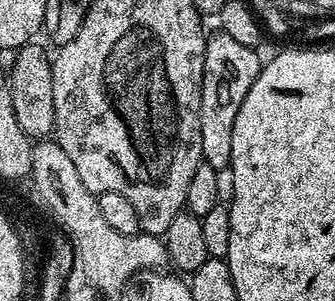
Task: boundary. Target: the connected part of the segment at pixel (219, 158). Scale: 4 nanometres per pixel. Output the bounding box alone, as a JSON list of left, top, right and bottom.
[199,31,263,171]

